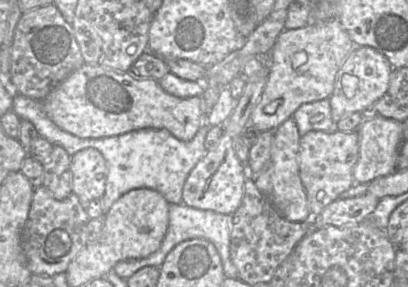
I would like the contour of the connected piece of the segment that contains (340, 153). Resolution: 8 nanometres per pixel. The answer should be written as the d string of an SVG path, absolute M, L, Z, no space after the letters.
M309 131L300 137L299 174L304 186L310 213L320 214L330 203L355 184L354 168L358 161L359 137L353 132Z

